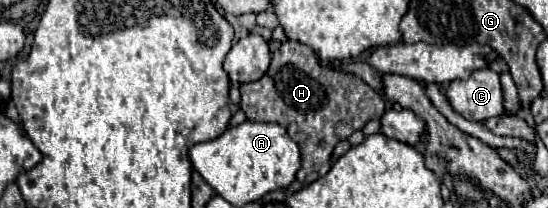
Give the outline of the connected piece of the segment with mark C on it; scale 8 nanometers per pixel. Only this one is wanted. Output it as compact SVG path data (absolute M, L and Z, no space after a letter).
M478 69L466 81L452 81L446 99L468 121L482 123L488 117L504 115L500 75L492 69Z

